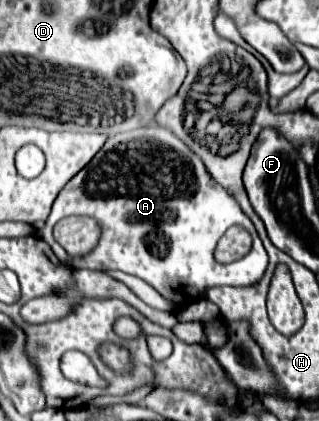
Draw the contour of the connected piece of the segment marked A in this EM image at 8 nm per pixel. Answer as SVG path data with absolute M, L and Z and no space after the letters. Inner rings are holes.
M147 126L147 128L137 128L131 132L111 136L105 142L105 146L101 148L101 152L97 152L95 158L65 184L65 188L59 192L57 200L53 202L51 214L45 222L45 228L41 228L37 232L39 238L43 238L53 248L53 252L59 256L59 260L69 260L69 256L55 242L53 226L61 218L71 216L71 214L93 216L101 222L101 228L103 228L99 246L85 258L73 260L75 268L121 270L121 272L133 274L133 276L145 280L147 284L151 284L161 296L173 300L177 308L183 308L189 302L195 302L199 298L199 292L205 288L253 286L263 278L267 264L269 264L269 256L257 236L253 222L243 214L239 204L219 184L213 182L213 178L207 174L205 166L195 156L195 152L191 148L187 148L185 144L181 144L181 140L177 140L177 136L173 136L165 128ZM231 226L243 226L253 238L253 248L241 260L235 260L231 264L219 264L215 260L213 252L215 252L219 238Z

